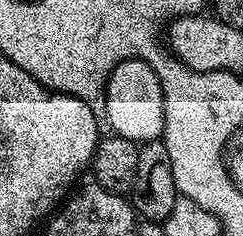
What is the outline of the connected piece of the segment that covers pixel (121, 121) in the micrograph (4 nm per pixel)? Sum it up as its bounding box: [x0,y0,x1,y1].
[101,61,165,143]

